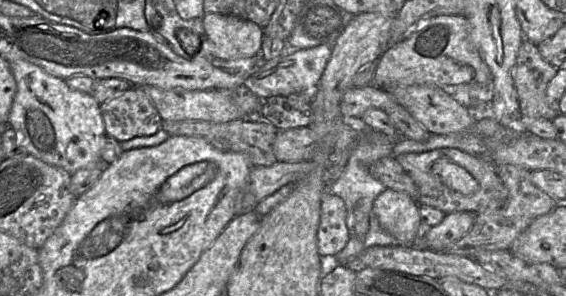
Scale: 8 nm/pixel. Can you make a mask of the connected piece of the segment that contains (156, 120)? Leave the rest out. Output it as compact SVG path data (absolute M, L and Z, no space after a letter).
M136 86L101 103L100 110L105 134L119 142L151 136L162 125L157 109L142 88Z

